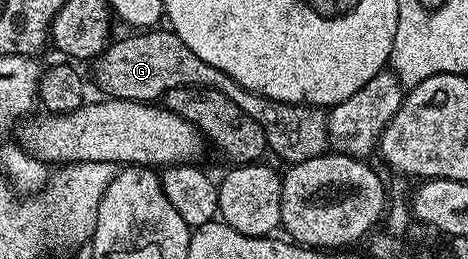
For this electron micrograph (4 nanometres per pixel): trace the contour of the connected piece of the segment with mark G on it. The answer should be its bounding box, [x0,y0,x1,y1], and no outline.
[95,30,329,165]

